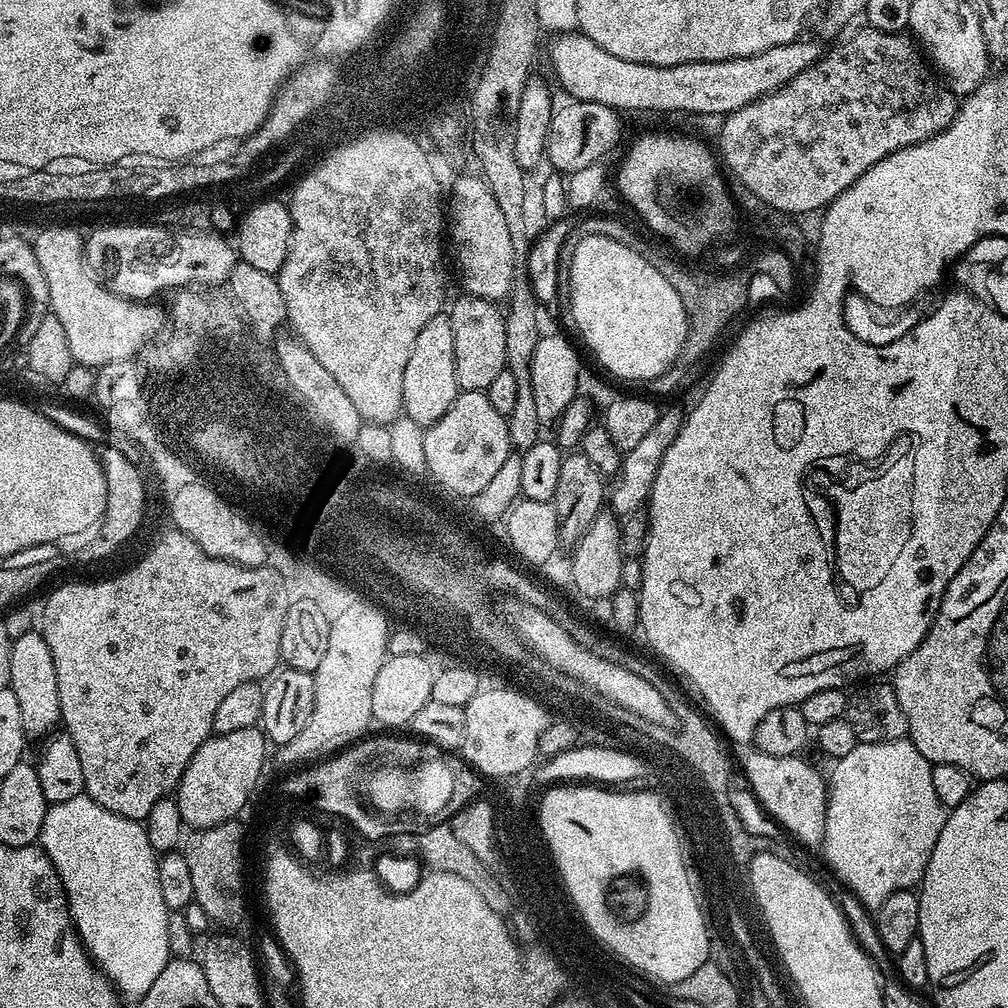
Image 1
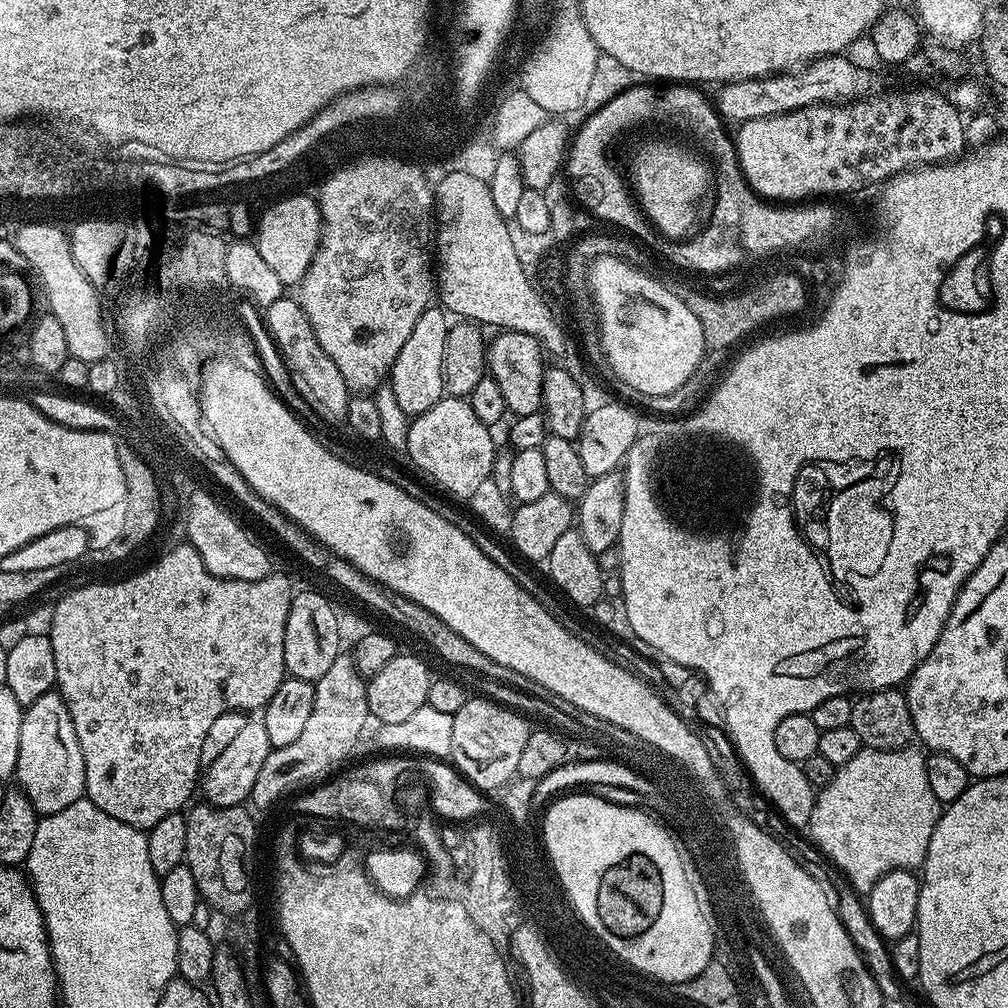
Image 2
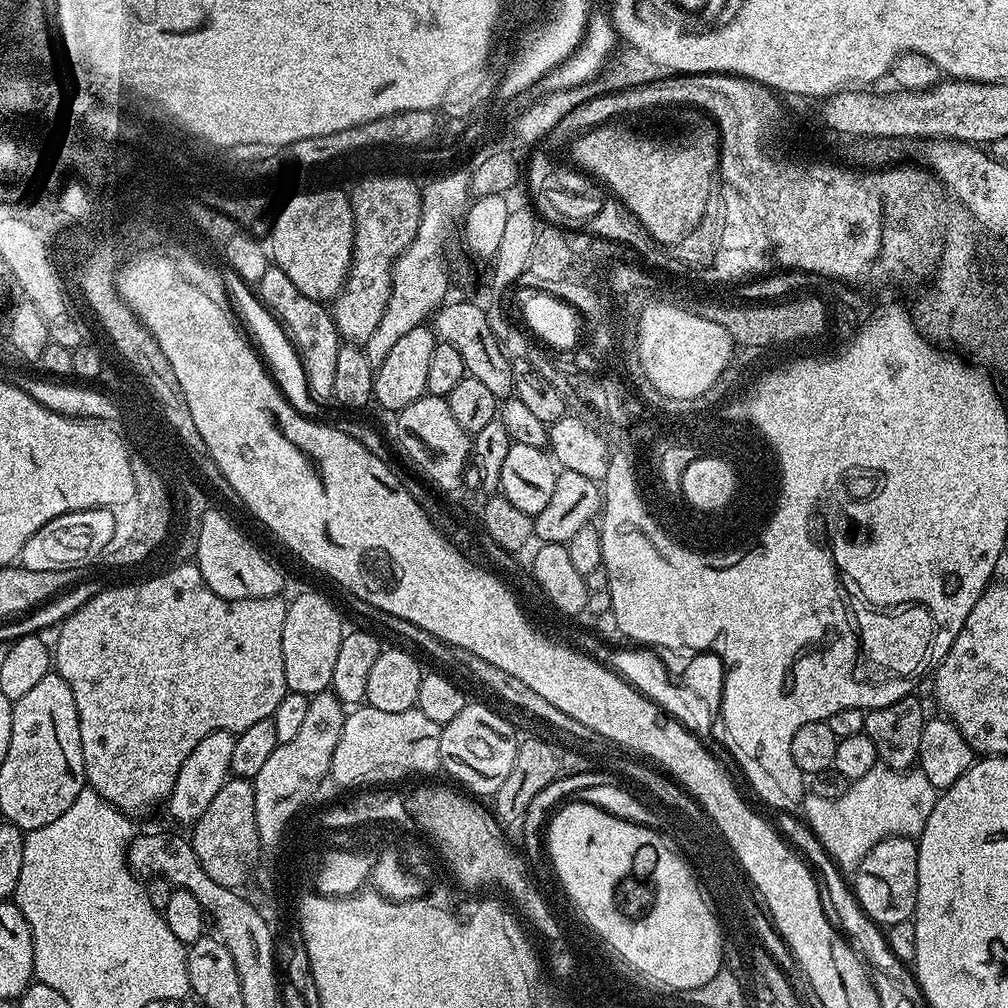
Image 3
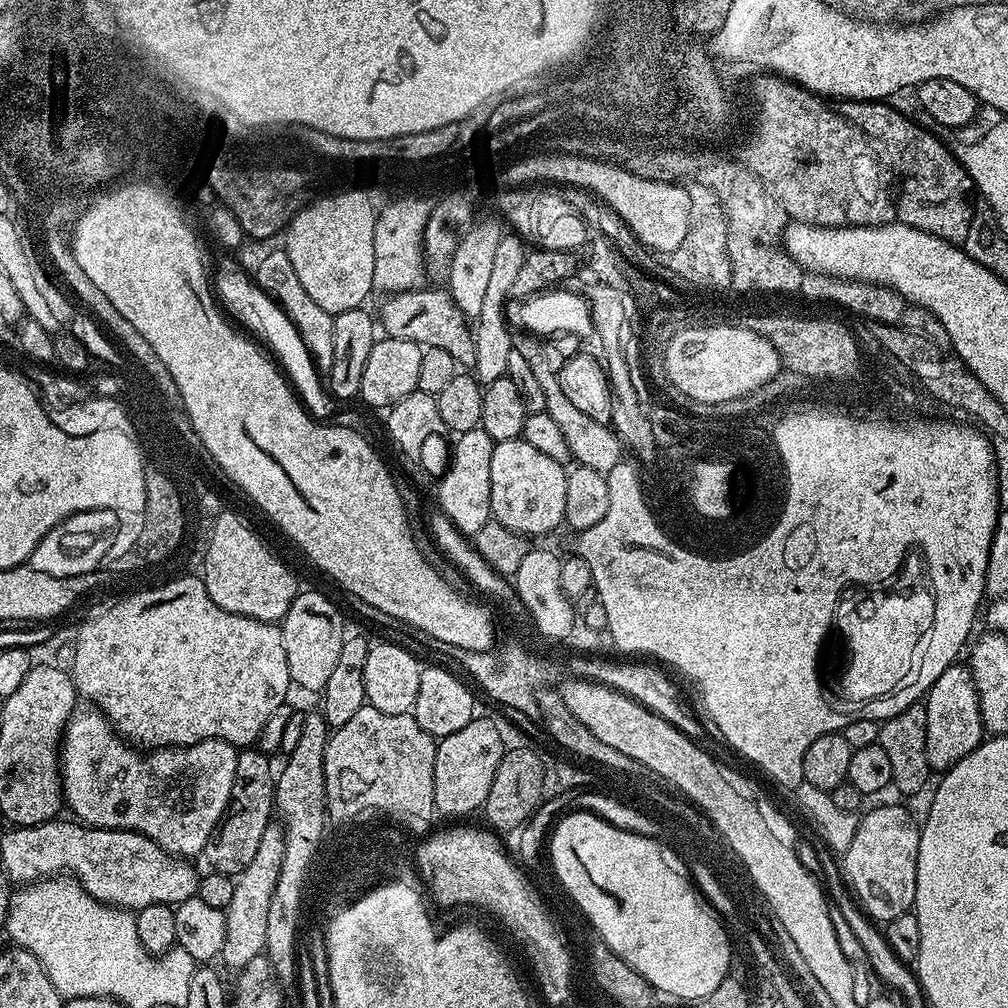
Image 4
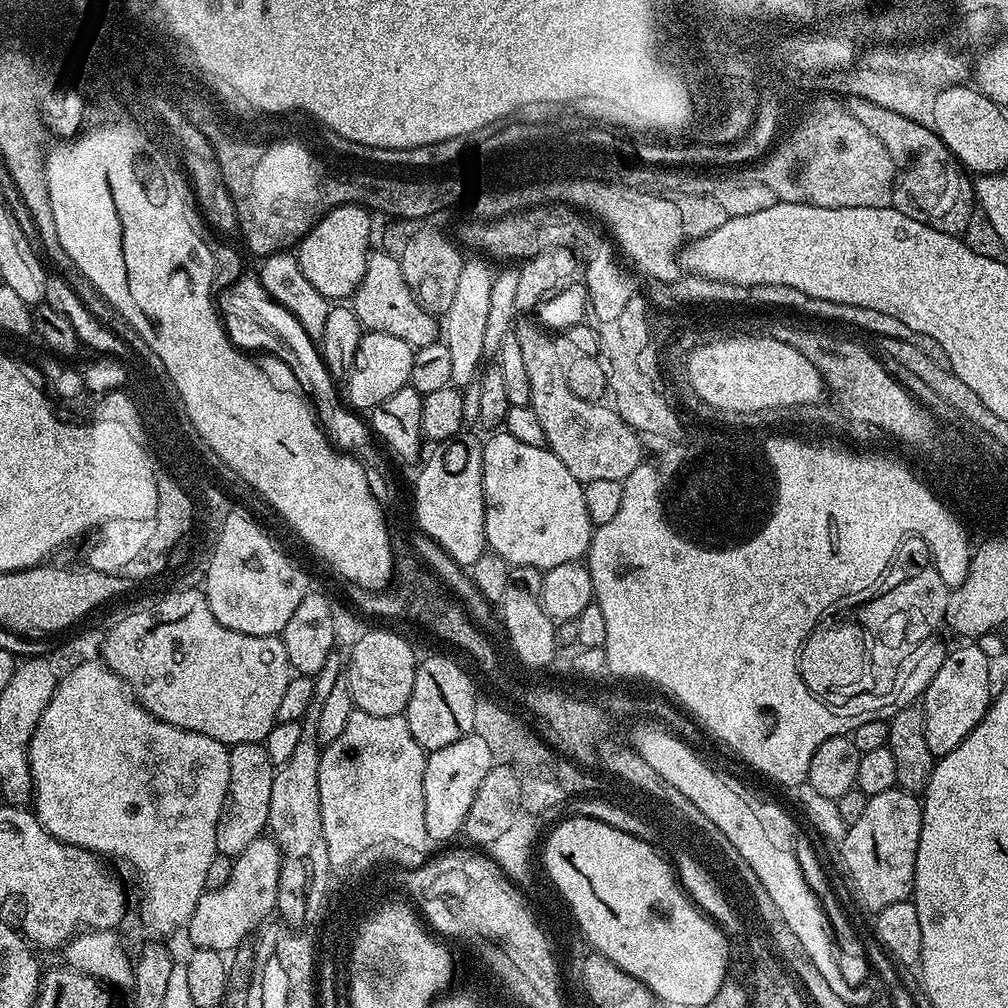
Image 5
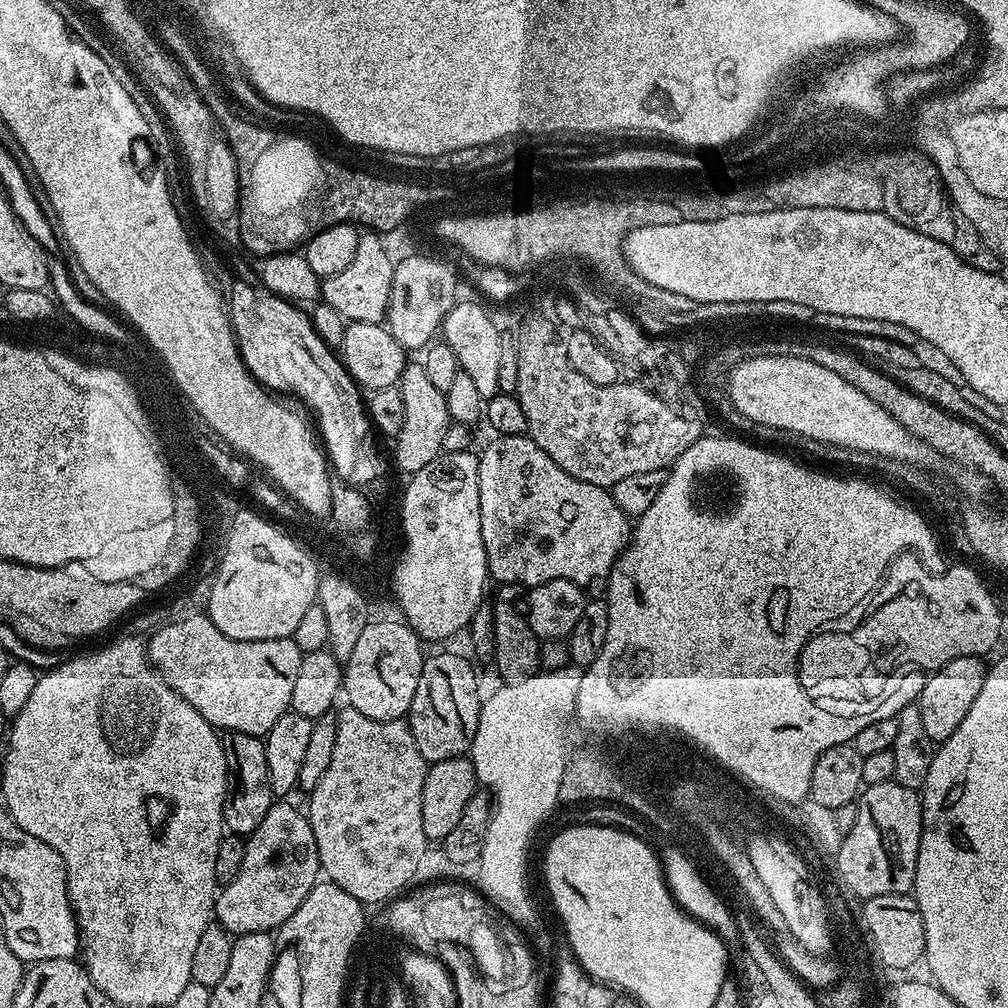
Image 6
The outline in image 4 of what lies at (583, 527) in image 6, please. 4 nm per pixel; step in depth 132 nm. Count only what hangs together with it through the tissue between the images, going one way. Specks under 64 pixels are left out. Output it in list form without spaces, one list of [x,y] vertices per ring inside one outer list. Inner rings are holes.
[[[523,438],[497,444],[494,458],[490,458],[492,515],[499,524],[521,536],[544,536],[564,524],[567,481],[565,465],[546,458],[546,454],[534,450]]]

